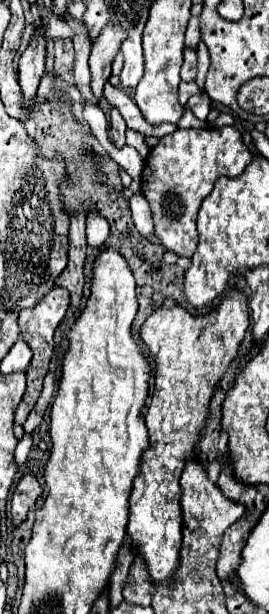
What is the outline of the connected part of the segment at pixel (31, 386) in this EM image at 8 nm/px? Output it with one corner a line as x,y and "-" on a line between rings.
54,287
48,295
44,295
44,299
42,299
36,307
32,307
32,309
22,309
22,311
20,311
18,325
20,325
20,329
22,329
22,339
30,345
34,357
32,357
30,367
26,369
26,377
28,377
26,397
22,399
22,403
20,403
18,409
16,409
16,423
18,423
18,425
24,423
24,419
28,417
28,413
32,411
34,403
36,403
38,397
40,397
42,379
44,379
46,373
48,373
48,365
50,365
50,359
52,359
52,353
54,353
54,331
56,331
56,327
60,325
60,321
64,319
68,305
70,305
70,291
66,291
66,289
62,289
62,287

